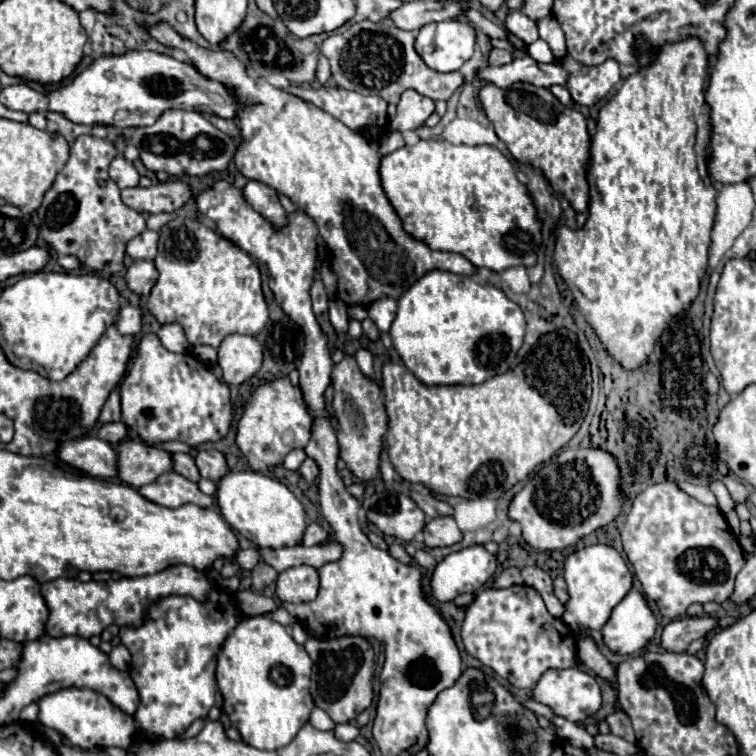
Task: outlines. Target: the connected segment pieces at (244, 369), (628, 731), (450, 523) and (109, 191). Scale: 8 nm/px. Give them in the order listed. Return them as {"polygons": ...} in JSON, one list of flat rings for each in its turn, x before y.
{"polygons":[[[230,334,218,348,218,364,226,384,242,384,262,366,262,346,254,336]],[[612,712,606,720,608,720,608,724,610,724,612,734,622,736,622,738,628,740,628,742,634,742,634,740,636,740,636,738,634,738,634,730,630,728,630,718,628,718,624,712]],[[438,516,438,518,432,518,430,522,426,522,424,544,428,548,452,546,452,544,456,544,460,540,462,540,462,532,456,526,452,516]],[[78,136,70,148,68,164,58,172,40,210,36,210,40,234,52,252,72,254,82,268,108,276,118,274,124,268,126,244,146,230,144,216,120,200,120,188,108,176,110,160,116,154,118,148,108,140]]]}

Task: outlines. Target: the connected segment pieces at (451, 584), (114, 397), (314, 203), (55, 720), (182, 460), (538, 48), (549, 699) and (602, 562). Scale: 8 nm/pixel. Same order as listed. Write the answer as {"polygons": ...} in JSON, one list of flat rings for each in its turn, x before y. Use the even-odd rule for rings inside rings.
{"polygons":[[[484,546,462,548,434,566,430,590,438,602,452,602,460,594,484,588,494,572,496,558]],[[118,390,110,392,110,396,108,396,106,404,104,404,104,406,102,406,102,410,100,410,100,416,98,416,98,420,100,420,102,424,106,424,106,422,118,422,118,420,120,420,120,404,118,404]],[[164,22,150,28,150,36,168,48,184,50,204,76,234,88,242,106,236,124,244,140,234,156,236,168,244,176,286,194,316,222,338,278,338,298,342,302,348,306,370,306,374,300,386,296,398,300,416,280,434,268,464,276,476,272,474,264,464,256,430,250,426,242,412,238,402,228,402,220,380,184,376,140,348,128,328,112,270,86,266,80,248,78,246,66,236,56,230,56,230,52,204,50]],[[62,688,58,692,46,694,38,700,40,722,58,734,66,736,72,746,82,750,100,750,108,746,128,748,134,736,132,716,126,716,120,708,114,708,106,696,88,688]],[[174,454,174,472,186,476,192,482,200,480,200,472,198,472,194,458,190,454]],[[538,38,536,42,532,42,532,44,528,46,528,54,530,54,534,60,542,62,542,64,554,62,554,56,552,56,552,52,550,52,550,46,548,46,542,38]],[[566,668,566,670,548,670,540,678,540,682,534,688,534,700,554,708,558,716,564,716,570,722,580,722,590,716,594,716,602,704,600,688,594,676,578,670,578,668]],[[594,544,594,546,586,546,582,550,572,552,564,562,564,580,568,584,570,598,564,604,564,614,560,620,574,634,600,630,610,618,612,608,632,588,632,574,624,558,612,546,604,546,604,544]]]}

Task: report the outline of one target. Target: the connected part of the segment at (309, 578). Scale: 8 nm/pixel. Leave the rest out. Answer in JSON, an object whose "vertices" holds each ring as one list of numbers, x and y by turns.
{"vertices":[[294,566,278,574,276,596,284,602,308,602,318,594,318,572,310,566]]}

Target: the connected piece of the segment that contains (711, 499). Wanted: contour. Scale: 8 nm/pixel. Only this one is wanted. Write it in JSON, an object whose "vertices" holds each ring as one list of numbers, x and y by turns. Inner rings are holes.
{"vertices":[[678,484,686,494,694,496,696,500,700,500,702,504,710,504,710,506,718,506,716,502,716,496,712,494,712,490,708,486,696,486,696,484]]}

